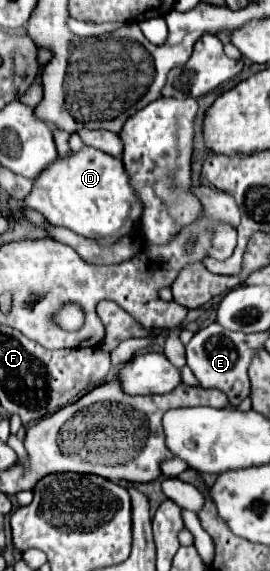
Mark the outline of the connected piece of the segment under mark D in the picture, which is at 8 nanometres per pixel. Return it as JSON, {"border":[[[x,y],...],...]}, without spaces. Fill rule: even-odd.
{"border":[[[84,147],[82,151],[52,163],[36,179],[24,205],[42,213],[44,219],[56,227],[66,227],[78,235],[103,243],[132,234],[142,225],[142,201],[130,185],[122,161],[92,147]],[[128,219],[134,224],[130,233],[127,233]]]}

